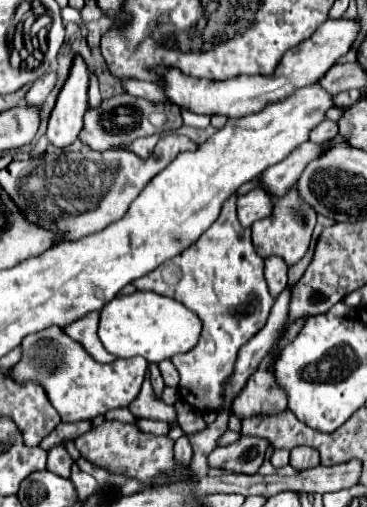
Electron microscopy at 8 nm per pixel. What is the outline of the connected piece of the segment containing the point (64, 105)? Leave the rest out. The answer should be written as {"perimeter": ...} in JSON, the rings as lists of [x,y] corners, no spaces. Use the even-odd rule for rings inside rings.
{"perimeter":[[[82,57],[74,59],[70,77],[62,87],[56,107],[48,121],[46,137],[50,145],[64,149],[78,139],[82,131],[82,117],[88,109],[88,71]]]}

